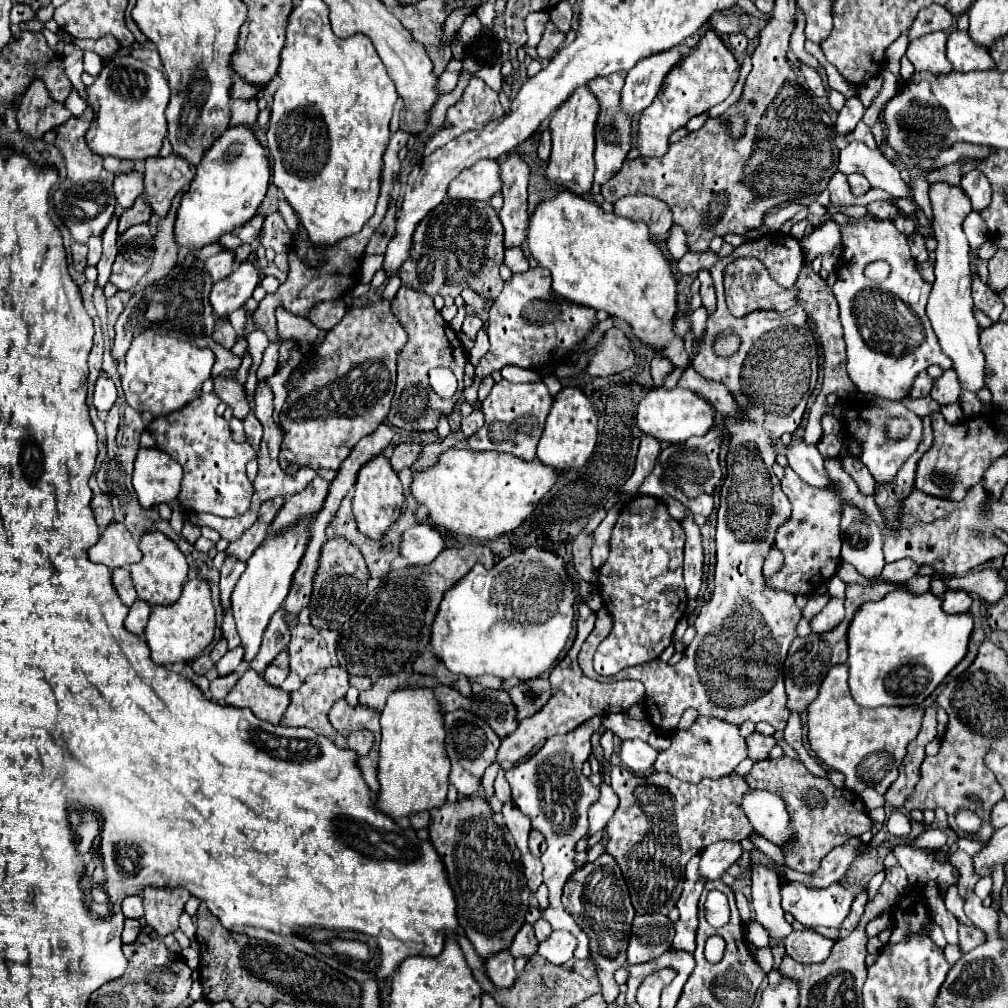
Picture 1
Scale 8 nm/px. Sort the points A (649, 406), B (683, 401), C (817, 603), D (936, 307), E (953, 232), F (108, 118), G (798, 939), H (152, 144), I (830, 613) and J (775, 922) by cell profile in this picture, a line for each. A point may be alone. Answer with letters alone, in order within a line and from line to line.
A B
C
D E
F H
G
I
J

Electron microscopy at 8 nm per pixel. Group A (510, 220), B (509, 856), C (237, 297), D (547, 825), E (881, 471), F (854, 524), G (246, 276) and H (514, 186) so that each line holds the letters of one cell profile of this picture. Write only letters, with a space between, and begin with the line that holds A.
A H
B
C G
D
E
F

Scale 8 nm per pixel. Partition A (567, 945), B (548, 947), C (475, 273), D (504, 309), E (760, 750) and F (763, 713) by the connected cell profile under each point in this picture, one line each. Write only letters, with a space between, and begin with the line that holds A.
A B
C
D
E
F

